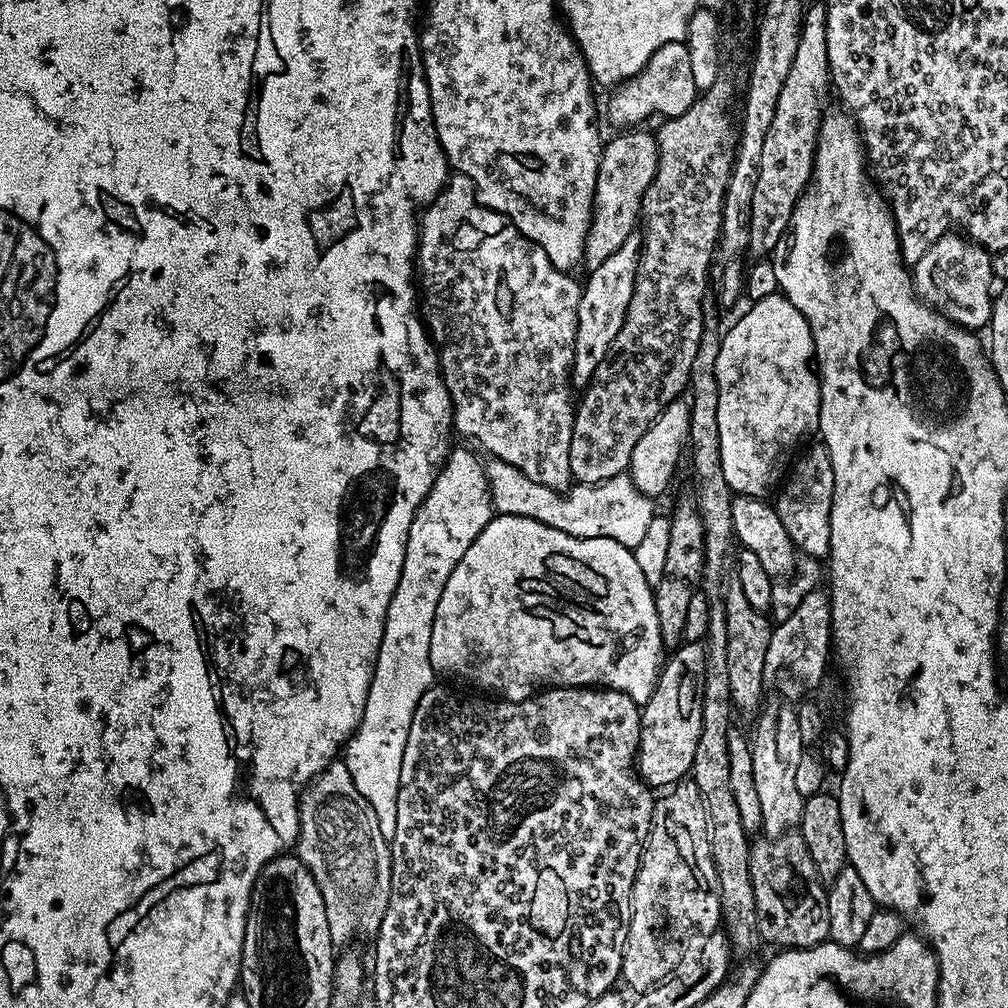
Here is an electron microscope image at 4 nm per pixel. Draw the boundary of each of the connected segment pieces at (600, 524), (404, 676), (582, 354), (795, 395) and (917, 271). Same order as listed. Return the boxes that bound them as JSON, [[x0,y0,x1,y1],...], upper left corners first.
[[518,474,654,550],[342,447,493,842],[570,234,642,389],[716,294,820,498],[913,232,996,330]]

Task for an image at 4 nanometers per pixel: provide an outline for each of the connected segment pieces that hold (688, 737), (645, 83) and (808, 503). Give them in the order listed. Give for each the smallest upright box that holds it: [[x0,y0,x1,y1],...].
[[636,642,704,790],[608,43,699,128],[774,442,834,557]]

